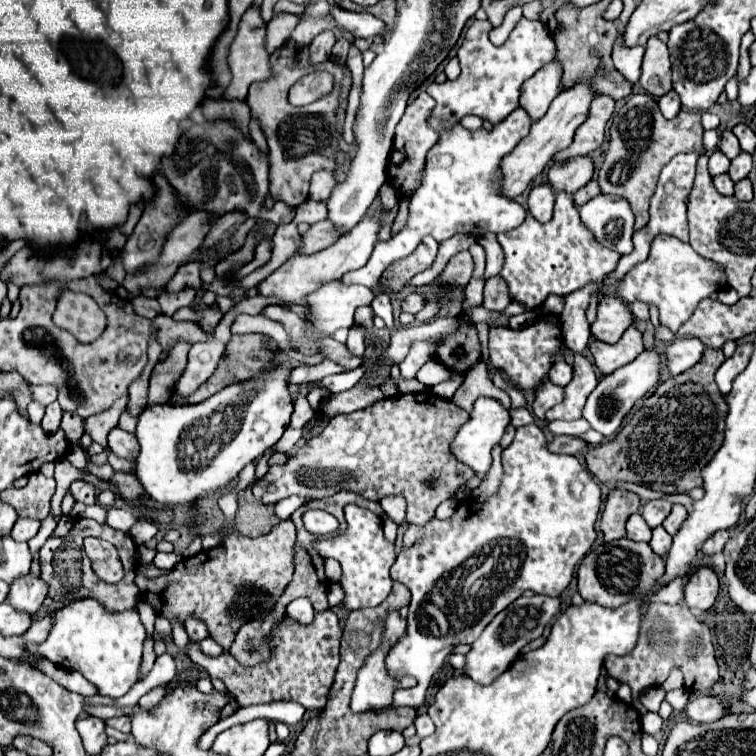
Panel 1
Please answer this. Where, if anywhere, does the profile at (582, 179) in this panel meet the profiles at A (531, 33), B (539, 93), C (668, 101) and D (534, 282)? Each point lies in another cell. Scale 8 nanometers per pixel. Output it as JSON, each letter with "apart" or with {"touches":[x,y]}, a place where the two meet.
{"A":"apart","B":"apart","C":"apart","D":{"touches":[565,191]}}

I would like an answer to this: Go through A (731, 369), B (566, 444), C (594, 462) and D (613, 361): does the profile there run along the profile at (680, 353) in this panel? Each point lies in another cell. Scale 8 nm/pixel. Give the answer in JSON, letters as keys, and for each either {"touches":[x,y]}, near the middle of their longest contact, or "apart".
{"A":"apart","B":"apart","C":{"touches":[693,366]},"D":"apart"}

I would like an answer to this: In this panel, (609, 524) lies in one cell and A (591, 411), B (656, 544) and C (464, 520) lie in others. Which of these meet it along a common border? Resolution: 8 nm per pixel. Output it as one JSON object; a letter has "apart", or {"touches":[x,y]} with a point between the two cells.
{"A":"apart","B":"apart","C":{"touches":[599,516]}}

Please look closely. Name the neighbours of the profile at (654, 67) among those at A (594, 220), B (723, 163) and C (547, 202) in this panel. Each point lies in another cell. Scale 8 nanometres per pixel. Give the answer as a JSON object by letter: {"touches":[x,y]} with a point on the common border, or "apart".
{"A":"apart","B":"apart","C":"apart"}

